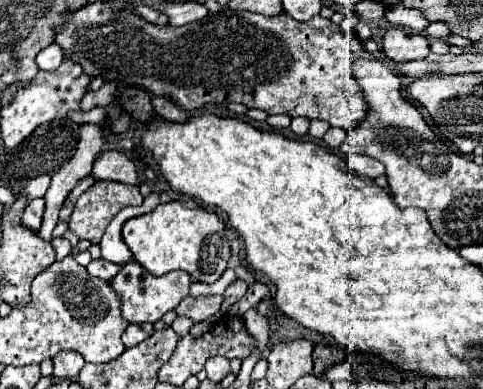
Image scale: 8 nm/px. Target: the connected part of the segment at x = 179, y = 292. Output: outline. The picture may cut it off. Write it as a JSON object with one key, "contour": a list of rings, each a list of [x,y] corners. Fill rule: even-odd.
{"contour":[[[128,261],[126,265],[122,265],[118,275],[114,279],[110,279],[108,283],[110,283],[110,287],[114,287],[114,291],[120,297],[122,317],[134,325],[142,325],[146,321],[150,321],[150,323],[160,321],[164,313],[176,309],[180,305],[180,301],[184,297],[188,297],[188,293],[190,293],[190,275],[186,275],[184,271],[170,271],[162,277],[154,277],[142,265],[134,263],[134,261]]]}

